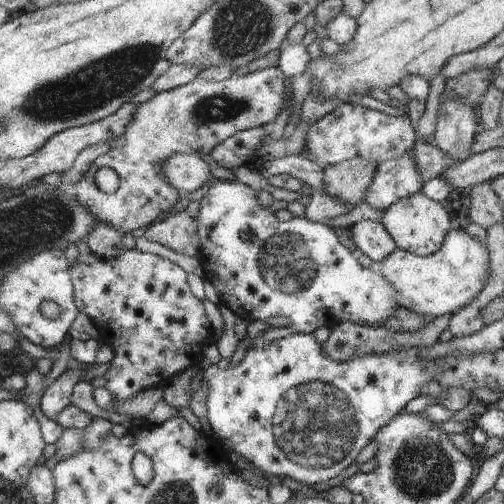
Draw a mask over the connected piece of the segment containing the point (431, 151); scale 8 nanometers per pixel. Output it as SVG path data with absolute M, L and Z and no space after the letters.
M419 137L414 140L411 154L413 154L415 168L417 168L423 182L431 180L436 175L441 174L445 168L456 163L449 154L437 150L432 144L425 144Z

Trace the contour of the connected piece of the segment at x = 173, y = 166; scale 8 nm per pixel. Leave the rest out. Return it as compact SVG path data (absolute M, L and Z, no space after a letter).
M198 154L171 156L161 172L181 193L200 188L212 177L208 164Z

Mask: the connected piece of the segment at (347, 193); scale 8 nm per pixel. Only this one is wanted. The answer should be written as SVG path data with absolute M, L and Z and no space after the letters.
M361 156L323 167L323 192L343 204L355 207L362 202L365 188L373 180L376 163L363 160Z

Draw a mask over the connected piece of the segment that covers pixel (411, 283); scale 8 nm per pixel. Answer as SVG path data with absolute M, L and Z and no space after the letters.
M463 229L448 230L440 250L429 256L418 257L396 248L373 267L393 288L398 306L415 312L417 316L452 315L479 294L490 275L487 248Z

